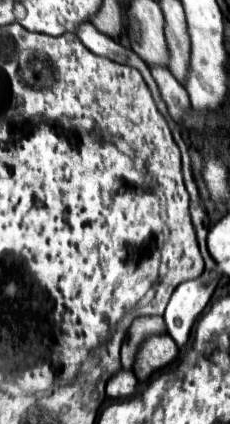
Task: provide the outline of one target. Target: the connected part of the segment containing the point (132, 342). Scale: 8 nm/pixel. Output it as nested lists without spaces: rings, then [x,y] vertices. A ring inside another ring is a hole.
[[[140,316],[132,322],[128,336],[122,344],[122,368],[132,370],[134,364],[134,354],[138,350],[138,346],[142,344],[142,340],[146,340],[152,334],[164,334],[166,332],[166,324],[162,316]]]

